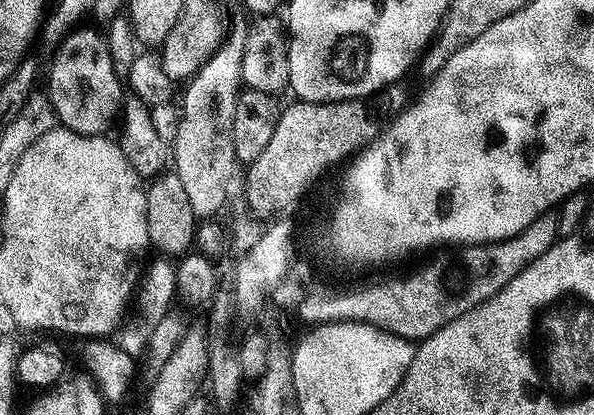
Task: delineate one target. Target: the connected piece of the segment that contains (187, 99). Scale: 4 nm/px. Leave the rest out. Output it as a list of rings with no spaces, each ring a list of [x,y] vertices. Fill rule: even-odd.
[[[242,17],[233,21],[232,31],[225,34],[217,50],[185,84],[186,91],[180,100],[177,135],[172,142],[172,165],[175,173],[180,175],[188,203],[198,219],[213,218],[218,208],[229,200],[228,185],[238,167],[232,147],[232,122],[236,99],[243,88],[244,46],[250,30],[245,21],[247,18]]]

